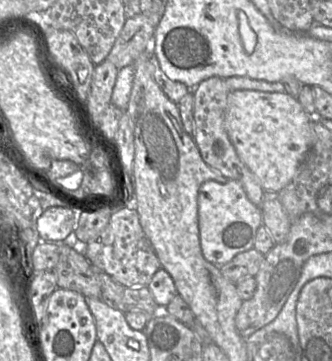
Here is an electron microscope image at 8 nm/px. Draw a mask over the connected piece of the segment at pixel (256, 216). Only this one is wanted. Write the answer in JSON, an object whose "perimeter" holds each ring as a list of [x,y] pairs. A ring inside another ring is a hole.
{"perimeter":[[[230,179],[224,184],[206,181],[199,189],[198,201],[200,244],[208,262],[220,268],[239,253],[254,247],[258,229],[263,225],[263,215],[239,181]]]}

